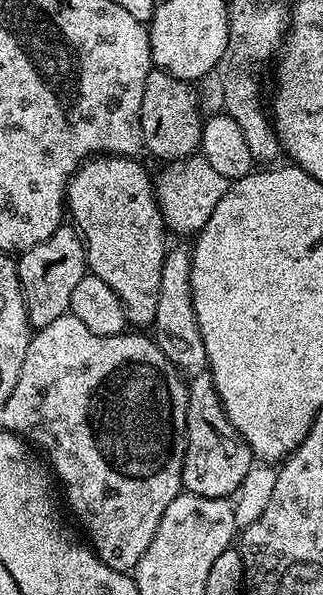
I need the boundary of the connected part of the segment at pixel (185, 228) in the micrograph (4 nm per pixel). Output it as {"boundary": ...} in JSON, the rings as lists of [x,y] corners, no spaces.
{"boundary":[[[198,152],[191,154],[189,158],[167,162],[161,168],[163,170],[156,174],[153,184],[163,227],[171,235],[197,235],[206,226],[208,216],[212,216],[212,208],[220,204],[220,196],[224,196],[224,192],[230,187],[231,179],[220,176],[220,172],[216,172],[216,168],[212,168],[212,164],[208,164],[208,160]]]}

